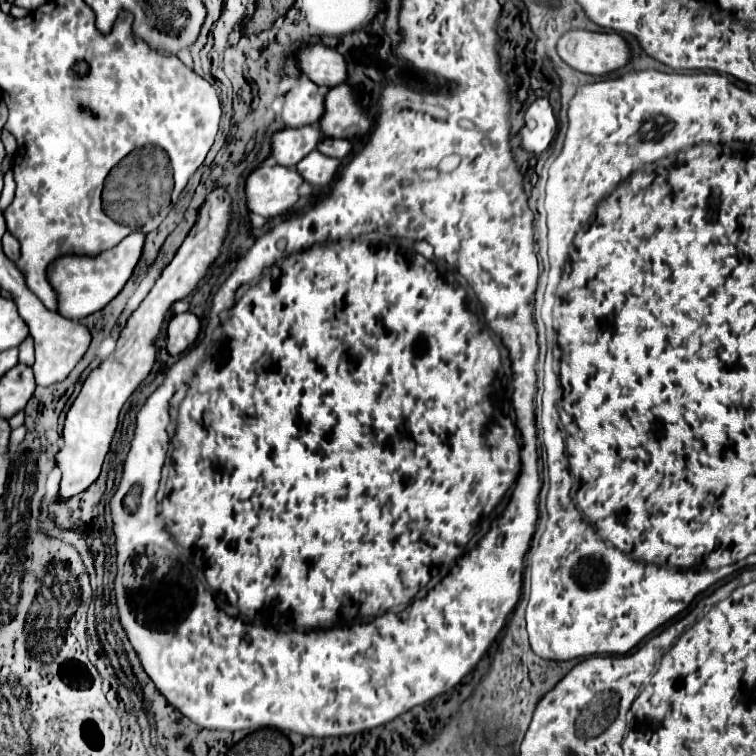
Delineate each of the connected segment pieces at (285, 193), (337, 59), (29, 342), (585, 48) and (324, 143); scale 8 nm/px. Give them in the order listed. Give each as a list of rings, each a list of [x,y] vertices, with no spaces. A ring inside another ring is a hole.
[[[262,165],[258,167],[254,173],[250,173],[250,177],[246,179],[246,197],[248,197],[248,209],[250,209],[250,225],[253,228],[263,228],[274,219],[276,215],[280,217],[282,213],[290,213],[292,209],[296,209],[296,203],[300,199],[310,199],[312,187],[310,183],[306,183],[302,179],[302,175],[298,175],[296,169],[290,167],[282,167],[282,165]]]
[[[312,45],[298,51],[298,65],[304,75],[308,75],[316,85],[338,87],[348,81],[346,59],[324,45]]]
[[[30,335],[20,343],[20,363],[26,365],[34,363],[34,339]]]
[[[576,29],[562,35],[562,39],[558,41],[558,55],[572,69],[594,75],[594,77],[602,77],[626,67],[632,59],[632,49],[630,49],[630,43],[624,41],[624,37],[618,33],[592,33],[592,31]]]
[[[326,137],[320,141],[318,151],[322,151],[328,157],[336,157],[336,159],[346,159],[352,153],[352,143],[346,139],[332,139]]]

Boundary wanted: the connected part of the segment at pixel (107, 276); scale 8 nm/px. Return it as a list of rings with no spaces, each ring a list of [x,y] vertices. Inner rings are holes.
[[[138,231],[130,233],[114,249],[102,253],[102,257],[60,257],[60,261],[54,261],[54,265],[50,265],[50,283],[54,289],[58,289],[58,297],[62,297],[62,315],[68,319],[84,319],[104,309],[130,279],[134,267],[142,257],[144,241],[146,235]]]

